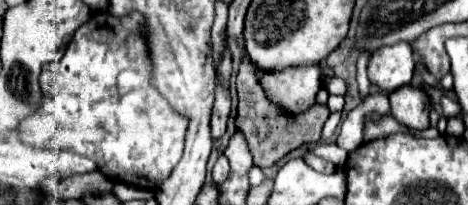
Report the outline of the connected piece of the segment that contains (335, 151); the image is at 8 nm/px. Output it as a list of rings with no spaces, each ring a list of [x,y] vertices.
[[[323,144],[307,150],[303,158],[308,154],[314,154],[333,162],[338,167],[344,167],[349,153],[336,144]]]

